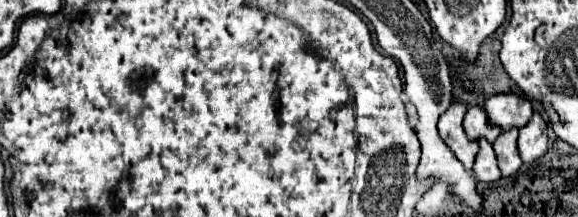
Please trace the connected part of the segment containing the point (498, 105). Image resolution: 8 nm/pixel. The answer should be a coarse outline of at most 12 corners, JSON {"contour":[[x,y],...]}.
{"contour":[[515,93],[491,95],[489,119],[501,129],[523,127],[533,107]]}

